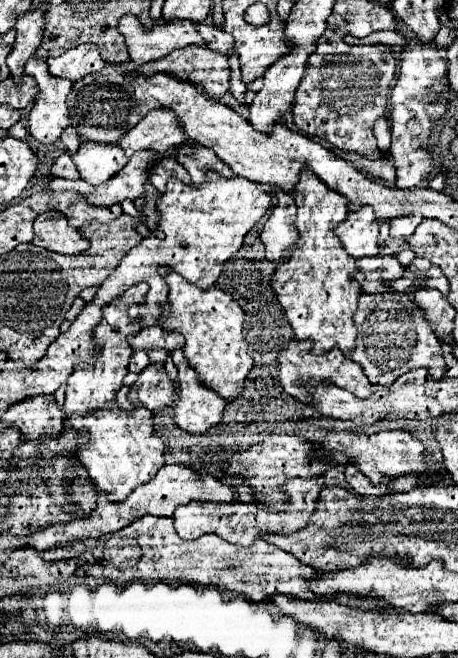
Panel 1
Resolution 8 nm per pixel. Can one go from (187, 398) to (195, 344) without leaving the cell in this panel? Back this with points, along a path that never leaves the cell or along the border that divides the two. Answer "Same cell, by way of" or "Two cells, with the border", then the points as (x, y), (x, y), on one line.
Two cells, with the border (183, 349), (186, 361), (196, 371), (200, 383), (204, 387), (215, 391), (225, 401), (225, 404)

